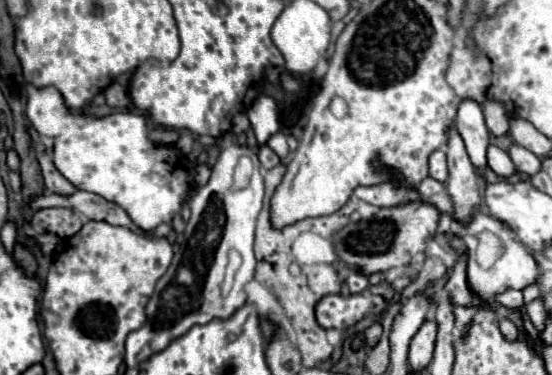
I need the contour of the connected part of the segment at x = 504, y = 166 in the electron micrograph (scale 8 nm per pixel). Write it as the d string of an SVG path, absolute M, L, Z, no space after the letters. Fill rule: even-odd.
M489 145L489 149L487 149L487 163L499 177L509 177L515 173L515 165L509 159L509 155L495 145Z

